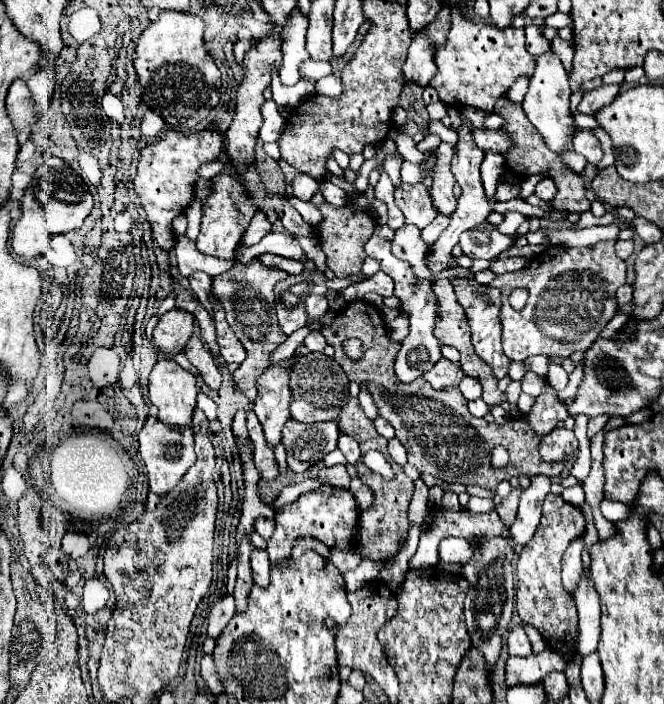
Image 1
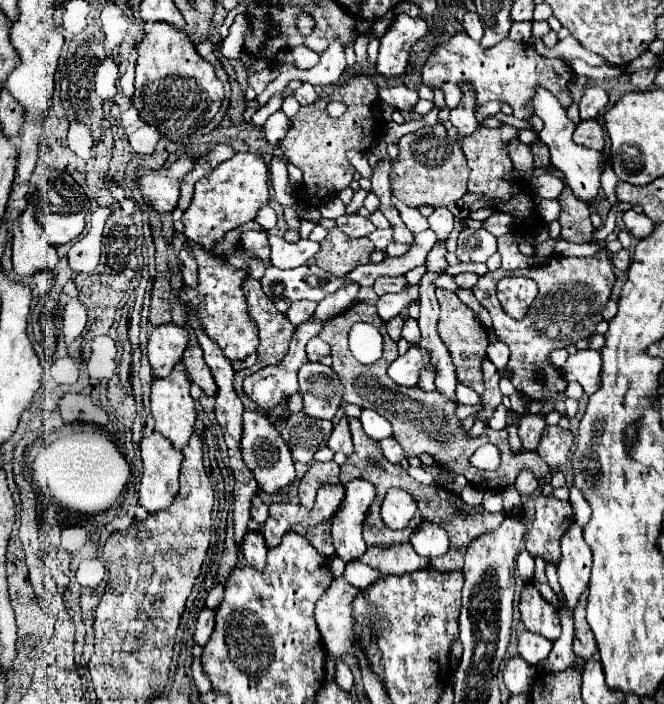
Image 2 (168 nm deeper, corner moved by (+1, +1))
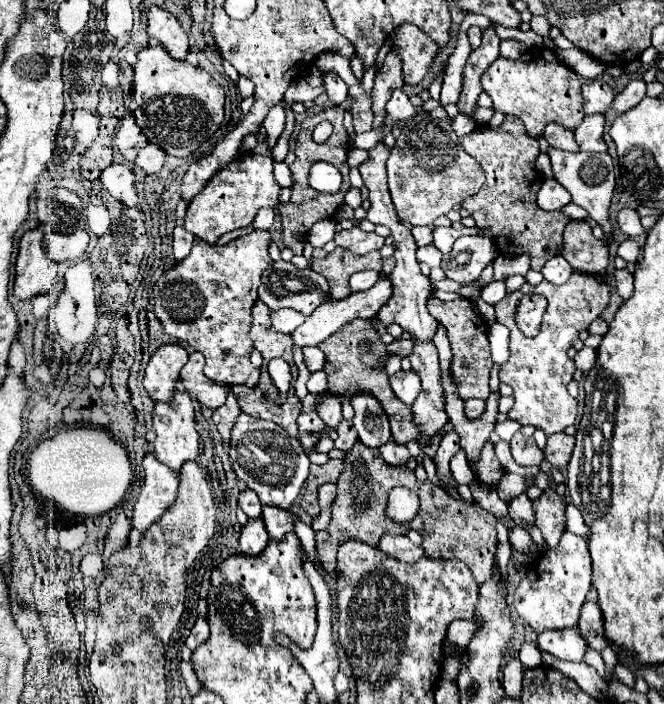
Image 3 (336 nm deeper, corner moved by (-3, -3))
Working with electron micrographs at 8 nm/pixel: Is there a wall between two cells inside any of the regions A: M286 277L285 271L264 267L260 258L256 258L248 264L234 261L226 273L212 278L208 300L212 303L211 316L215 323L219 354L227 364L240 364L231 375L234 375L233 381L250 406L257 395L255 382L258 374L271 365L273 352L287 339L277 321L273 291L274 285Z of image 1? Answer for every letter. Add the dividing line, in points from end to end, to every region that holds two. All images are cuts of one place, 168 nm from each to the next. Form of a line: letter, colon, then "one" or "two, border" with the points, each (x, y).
A: two, border (211, 292), (221, 302), (227, 323), (246, 353), (240, 364)

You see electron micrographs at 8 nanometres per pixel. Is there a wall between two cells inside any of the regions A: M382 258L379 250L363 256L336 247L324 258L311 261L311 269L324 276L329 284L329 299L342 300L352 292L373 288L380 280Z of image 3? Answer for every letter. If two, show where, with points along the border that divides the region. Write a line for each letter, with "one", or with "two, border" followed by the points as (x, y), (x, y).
A: two, border (380, 272), (377, 269), (363, 269), (353, 273), (348, 279), (348, 284), (352, 291)

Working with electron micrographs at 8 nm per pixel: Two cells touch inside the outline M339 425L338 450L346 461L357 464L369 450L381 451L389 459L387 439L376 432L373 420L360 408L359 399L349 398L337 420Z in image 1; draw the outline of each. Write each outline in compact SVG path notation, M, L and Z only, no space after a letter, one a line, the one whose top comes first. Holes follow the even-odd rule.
M349 398L340 412L337 424L339 425L339 432L350 435L358 442L363 454L376 449L389 459L387 439L378 435L373 420L366 417L360 408L359 399Z
M339 432L337 445L339 452L342 452L346 461L352 465L357 464L361 460L363 453L358 446L358 442L353 437L350 437L350 435Z

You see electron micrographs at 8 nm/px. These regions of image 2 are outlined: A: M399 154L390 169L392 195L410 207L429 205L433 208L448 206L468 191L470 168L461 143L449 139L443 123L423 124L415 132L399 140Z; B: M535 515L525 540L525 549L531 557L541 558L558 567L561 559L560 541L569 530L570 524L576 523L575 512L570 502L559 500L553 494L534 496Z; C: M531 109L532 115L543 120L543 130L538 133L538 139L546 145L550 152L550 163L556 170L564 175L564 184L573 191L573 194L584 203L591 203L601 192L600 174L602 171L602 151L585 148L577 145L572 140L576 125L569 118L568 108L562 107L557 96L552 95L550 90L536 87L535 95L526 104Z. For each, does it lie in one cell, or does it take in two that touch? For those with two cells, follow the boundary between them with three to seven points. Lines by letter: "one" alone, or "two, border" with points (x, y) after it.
A: one
B: one
C: one

